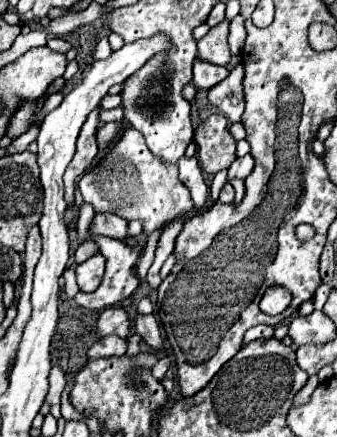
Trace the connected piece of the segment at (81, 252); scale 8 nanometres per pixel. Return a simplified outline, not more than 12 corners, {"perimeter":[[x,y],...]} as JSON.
{"perimeter":[[87,240],[76,249],[76,261],[84,263],[98,246]]}

